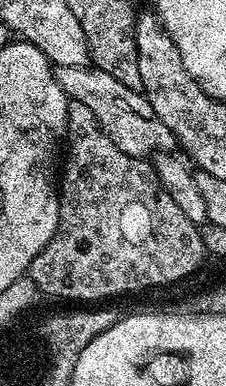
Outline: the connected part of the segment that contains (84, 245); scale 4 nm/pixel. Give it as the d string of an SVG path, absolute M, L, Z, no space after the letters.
M68 100L68 133L72 164L62 171L59 184L60 216L54 237L34 257L30 278L41 292L56 299L112 299L147 287L168 287L188 279L206 260L201 228L178 209L178 201L160 184L156 168L144 159L122 153L82 101Z

